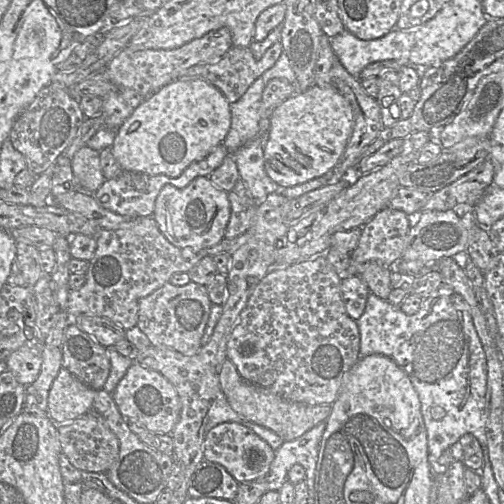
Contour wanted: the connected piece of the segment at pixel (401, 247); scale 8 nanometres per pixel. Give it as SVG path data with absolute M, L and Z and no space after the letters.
M389 206L384 207L376 213L363 225L358 246L352 253L351 265L345 272L339 272L341 277L345 279L350 275L359 275L361 265L367 262L377 262L389 267L396 265L403 257L411 229L411 220L414 220L414 217Z

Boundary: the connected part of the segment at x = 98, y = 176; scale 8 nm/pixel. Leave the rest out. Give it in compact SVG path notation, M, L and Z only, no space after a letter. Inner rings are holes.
M88 145L74 154L71 168L78 187L84 192L95 192L106 180L100 166L99 152Z

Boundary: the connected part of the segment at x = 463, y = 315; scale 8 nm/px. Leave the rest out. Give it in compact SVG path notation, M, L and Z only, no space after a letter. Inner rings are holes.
M443 283L435 292L423 298L417 313L408 315L401 310L400 306L394 306L371 292L365 311L356 321L360 331L361 357L372 354L387 356L403 369L411 380L420 399L427 431L428 453L431 456L439 459L448 447L459 442L465 434L475 436L482 447L487 444L487 359L474 325L470 306L460 294ZM434 406L442 406L446 410L447 414L443 419L433 419L431 409Z

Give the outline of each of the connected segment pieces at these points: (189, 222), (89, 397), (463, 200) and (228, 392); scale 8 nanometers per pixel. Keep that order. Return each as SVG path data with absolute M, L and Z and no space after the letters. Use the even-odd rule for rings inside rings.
M208 176L197 177L182 189L165 185L156 198L152 217L161 233L173 245L205 249L225 238L231 215L228 193L217 188Z
M62 367L48 396L47 412L57 424L72 420L93 410L96 390Z
M489 158L455 182L430 195L423 210L454 210L463 215L475 208L491 185L494 185L495 164Z
M226 359L219 371L220 387L231 407L240 415L274 431L284 441L293 440L305 434L314 426L326 422L331 405L308 405L288 401L266 388L245 380L235 364Z

